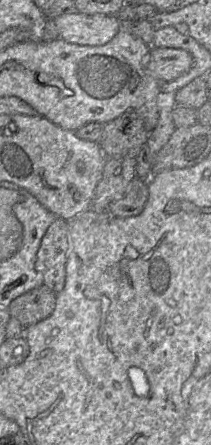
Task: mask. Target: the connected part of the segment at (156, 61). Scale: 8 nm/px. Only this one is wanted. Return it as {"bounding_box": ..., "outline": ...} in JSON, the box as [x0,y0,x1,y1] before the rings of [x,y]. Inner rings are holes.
{"bounding_box":[147,47,192,82],"outline":[[[151,47],[147,69],[160,82],[168,82],[189,71],[192,55],[178,48]]]}

